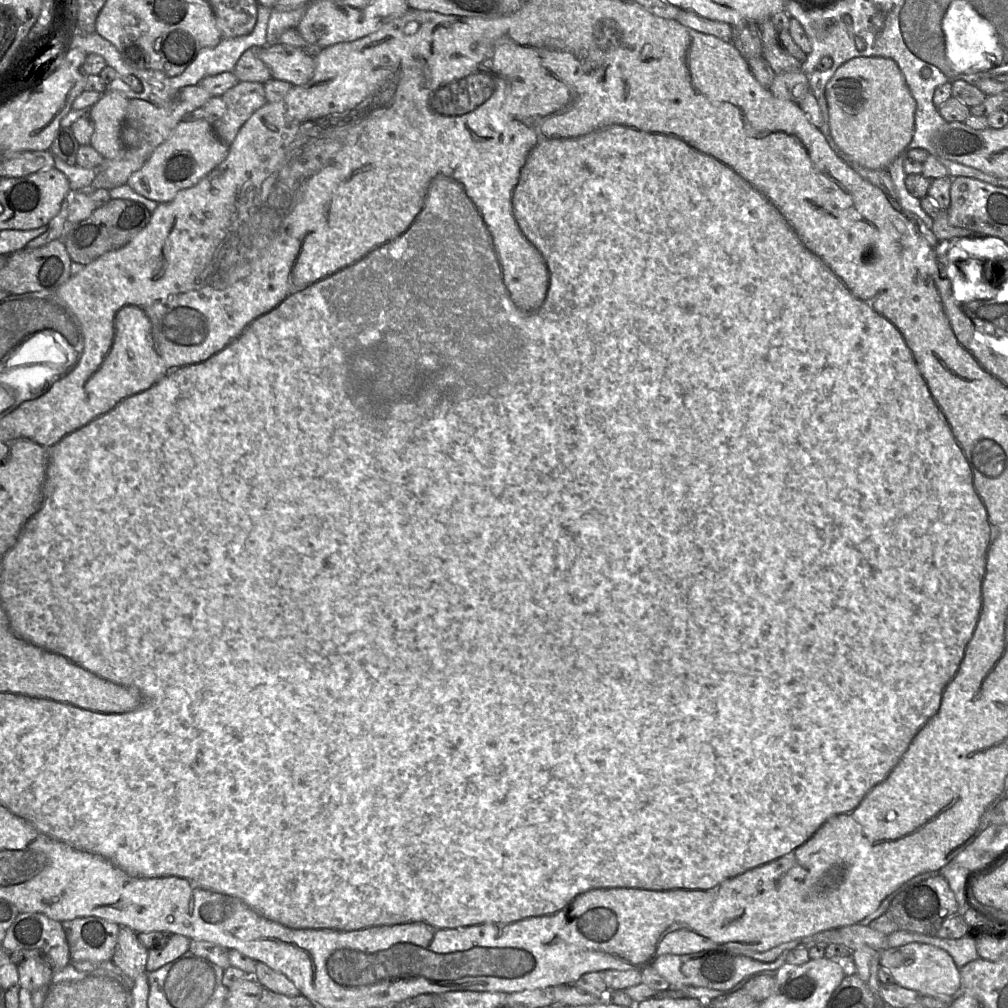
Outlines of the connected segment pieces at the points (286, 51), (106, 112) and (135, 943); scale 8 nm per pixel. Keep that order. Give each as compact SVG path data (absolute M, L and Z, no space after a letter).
M286 44L266 45L261 48L259 57L268 67L273 79L287 81L293 86L307 83L315 70L314 57Z
M107 87L99 101L89 109L89 115L94 122L90 145L105 159L120 157L125 149L121 131L128 101L124 94Z
M120 926L113 963L133 980L146 971L149 955L139 940L138 933L126 926Z

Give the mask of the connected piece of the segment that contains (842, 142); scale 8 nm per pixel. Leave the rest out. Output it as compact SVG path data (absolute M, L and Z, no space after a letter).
M873 56L857 57L843 63L827 82L825 98L831 138L851 161L867 169L887 170L898 156L905 154L914 134L916 102L894 60Z

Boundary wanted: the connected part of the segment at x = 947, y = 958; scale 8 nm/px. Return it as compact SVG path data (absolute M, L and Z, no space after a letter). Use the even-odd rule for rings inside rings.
M913 942L888 948L880 951L879 963L890 971L896 984L915 990L922 996L955 997L962 991L960 969L950 954L938 947Z

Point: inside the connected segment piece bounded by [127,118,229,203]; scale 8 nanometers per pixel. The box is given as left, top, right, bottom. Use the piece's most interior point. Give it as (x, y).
(192, 150)

